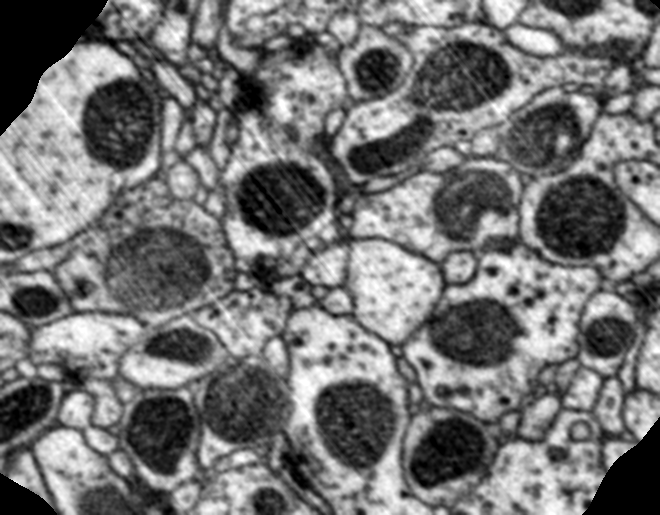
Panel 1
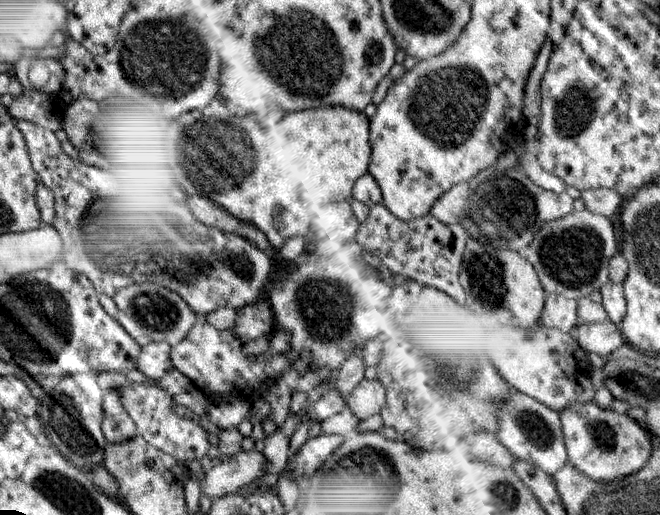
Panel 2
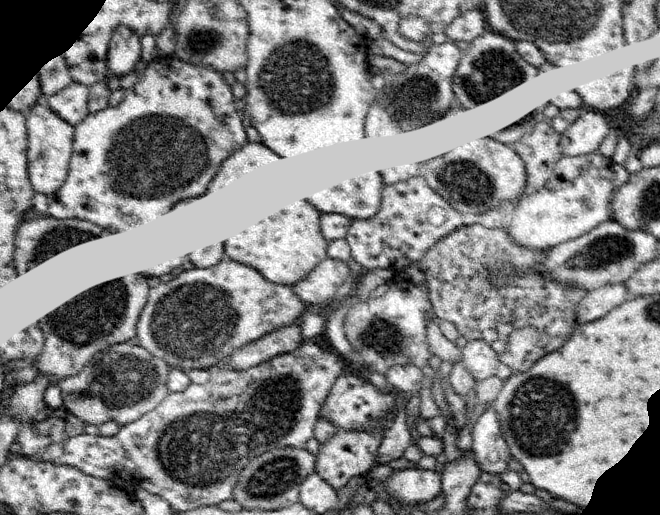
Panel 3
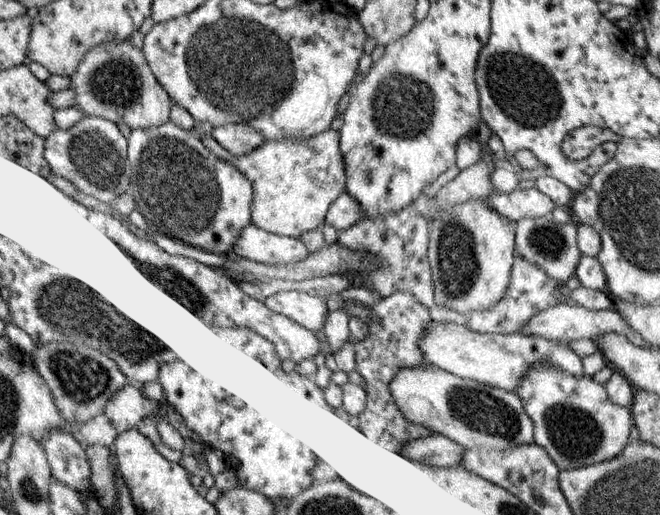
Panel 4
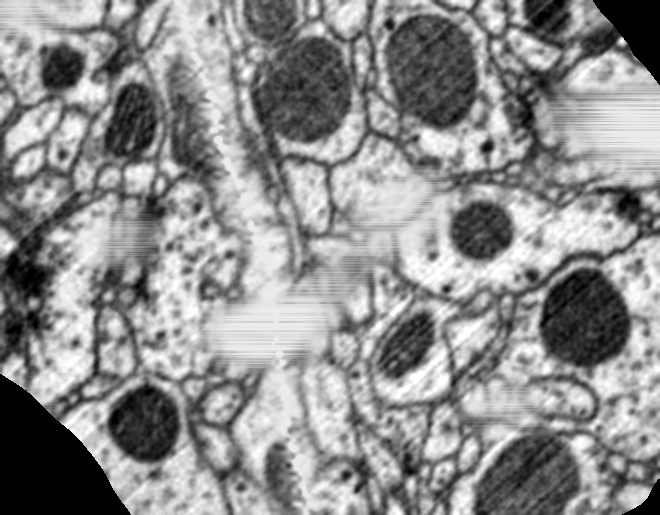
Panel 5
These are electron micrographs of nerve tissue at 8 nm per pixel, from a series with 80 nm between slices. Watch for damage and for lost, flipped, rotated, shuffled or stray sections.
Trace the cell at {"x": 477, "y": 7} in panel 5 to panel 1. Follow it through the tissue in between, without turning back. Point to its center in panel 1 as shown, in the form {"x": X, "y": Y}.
{"x": 583, "y": 392}

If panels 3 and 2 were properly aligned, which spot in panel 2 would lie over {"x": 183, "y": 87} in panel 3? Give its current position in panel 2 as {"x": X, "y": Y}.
{"x": 367, "y": 22}

